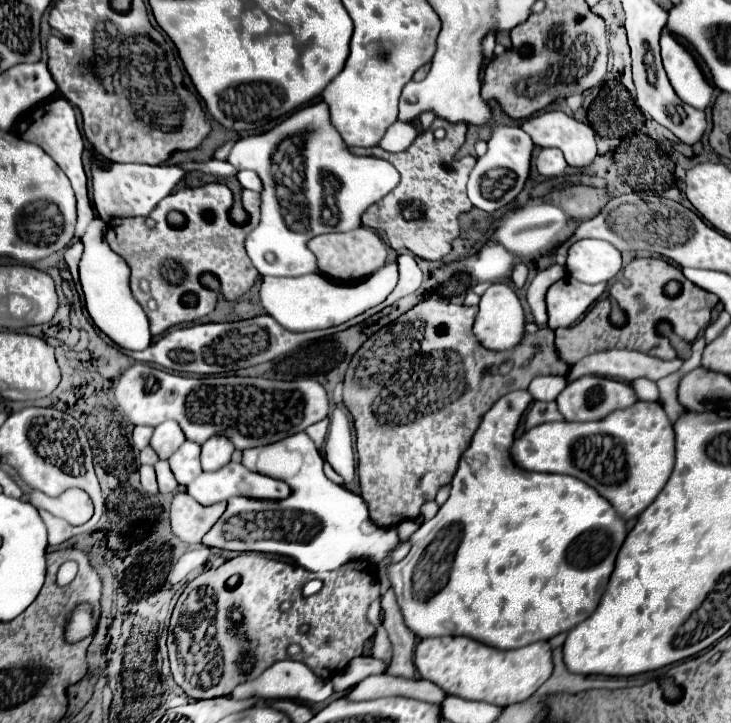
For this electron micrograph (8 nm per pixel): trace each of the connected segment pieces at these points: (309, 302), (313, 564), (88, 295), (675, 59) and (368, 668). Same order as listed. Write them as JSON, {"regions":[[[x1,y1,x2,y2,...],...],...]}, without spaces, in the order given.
{"regions":[[[387,262,369,278,355,282,355,284,335,284,327,280,323,274,305,274,297,278,275,278,265,276,261,284,261,304,269,316,273,316,283,328,291,332,309,332,309,330,323,330,331,326,339,326,365,310,381,304,397,286,399,272,397,262]],[[305,432,269,446,245,450,243,466,265,476,281,478,291,486,291,496,285,500,231,498,225,514,205,534,205,546,237,552,281,554,293,558,299,566,311,572,331,572,353,560,373,560,379,564,389,558,393,564,407,556,411,544,409,540,399,538,397,526,377,526,369,518,367,502,363,502,359,494,333,484,325,476,323,458]],[[94,214,94,219,86,224,83,235,79,239,85,244,83,258,79,262,79,276,81,276,81,286,85,292,85,306,95,326,103,330,119,348,145,350,153,342,153,336,149,332,149,320,143,308,139,306,139,302,131,294,129,266,119,254,115,254,109,248,105,237,106,229,107,223]],[[663,30,661,34,661,56,677,96,685,104,697,110,705,110,715,88,705,80,693,54,673,34,669,34,669,30]],[[353,658,339,674,333,676,333,684,335,684,335,692,345,692,347,688,357,686,357,682,361,682,365,676,371,674,383,674,387,670,387,664,383,660,375,660,375,658]]]}

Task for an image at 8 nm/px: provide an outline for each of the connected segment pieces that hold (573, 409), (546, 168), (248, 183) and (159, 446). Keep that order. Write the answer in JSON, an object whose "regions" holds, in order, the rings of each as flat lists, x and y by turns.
{"regions":[[[583,376,579,380,573,380,565,386,565,390,557,396,559,412,563,414,565,420,569,422,585,422,585,420,599,420,609,416,613,410,623,410,629,408,637,402,637,396,633,394,631,384,619,382,613,378,603,378,603,376]],[[543,148,539,152,535,164,537,164,539,174,543,174,547,178,559,176,567,168,567,162,565,162,565,158,563,158,563,154,561,154,559,148]],[[241,170,241,172,237,174,237,180,239,180,241,186,247,188,247,190,255,190,255,192,261,192,261,190,263,190,261,178,257,178,257,172,253,172,253,170]],[[173,420,159,424,151,438,151,446,159,454,161,460,167,460,183,442,185,442,185,434]]]}

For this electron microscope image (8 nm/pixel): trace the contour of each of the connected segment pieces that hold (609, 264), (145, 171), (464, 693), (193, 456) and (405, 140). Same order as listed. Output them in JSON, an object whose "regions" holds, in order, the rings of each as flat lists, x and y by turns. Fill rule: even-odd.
{"regions":[[[579,240,569,248,567,272,579,282,609,282,623,266,621,252,605,240]],[[93,162,93,204,97,214,103,220,113,216,147,216,151,210,177,186,185,176,179,166,149,166,149,164,119,164,111,162,107,168,101,168]],[[465,636,419,640,415,648,415,666,421,678,441,686,451,696,481,700,495,706,509,706,527,700,553,672,551,646,547,642,501,652]],[[185,442,171,458,169,458,169,466,171,472,175,474,177,482,187,486,189,482,193,482,193,478,197,478,203,470,201,470,201,462,199,462,199,452,201,446,195,442]],[[395,122,385,136,381,138,381,142,377,146,381,146,387,152,403,152,405,148,409,148,409,144,417,138,417,130,413,128,413,124,409,122]]]}

